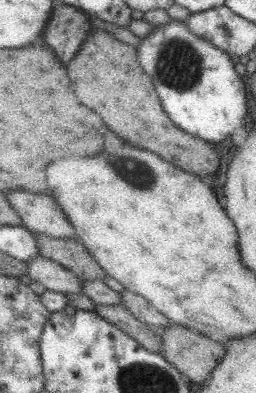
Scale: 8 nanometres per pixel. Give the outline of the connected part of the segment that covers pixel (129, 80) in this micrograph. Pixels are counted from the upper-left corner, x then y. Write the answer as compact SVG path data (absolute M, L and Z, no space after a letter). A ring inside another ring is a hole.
M92 27L87 31L74 59L66 67L68 79L74 83L76 99L94 113L98 113L104 125L128 143L148 149L162 159L178 165L180 169L196 175L208 175L218 171L217 149L212 149L212 144L206 141L202 143L200 139L182 133L170 123L170 119L162 111L160 99L156 97L150 79L144 75L136 61L134 49L100 28Z

